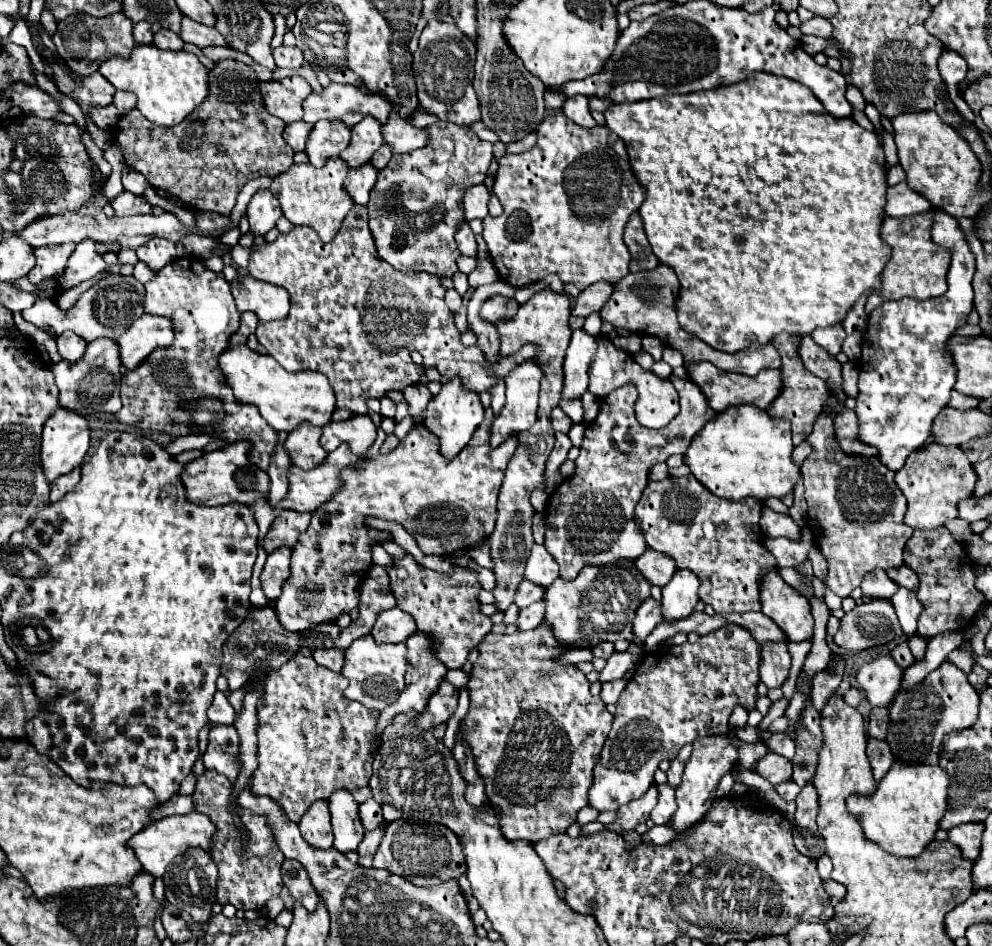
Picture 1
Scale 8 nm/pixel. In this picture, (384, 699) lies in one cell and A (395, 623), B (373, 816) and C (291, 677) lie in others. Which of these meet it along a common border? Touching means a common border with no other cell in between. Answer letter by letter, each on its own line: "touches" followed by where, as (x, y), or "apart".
A: touches (385, 642)
B: apart
C: touches (353, 699)

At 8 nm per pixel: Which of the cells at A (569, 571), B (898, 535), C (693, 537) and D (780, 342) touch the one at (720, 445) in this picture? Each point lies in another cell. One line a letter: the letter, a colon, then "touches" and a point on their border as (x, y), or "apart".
A: touches (697, 433)
B: touches (801, 473)
C: touches (722, 496)
D: touches (786, 421)

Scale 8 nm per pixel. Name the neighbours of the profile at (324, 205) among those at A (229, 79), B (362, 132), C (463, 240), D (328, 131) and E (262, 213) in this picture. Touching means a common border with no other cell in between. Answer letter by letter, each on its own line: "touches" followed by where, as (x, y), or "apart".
A: touches (286, 170)
B: touches (345, 161)
C: apart
D: touches (323, 163)
E: touches (277, 200)

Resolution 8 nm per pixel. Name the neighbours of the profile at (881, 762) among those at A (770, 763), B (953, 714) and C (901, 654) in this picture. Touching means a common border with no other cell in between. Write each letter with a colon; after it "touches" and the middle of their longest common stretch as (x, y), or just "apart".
A: apart
B: touches (890, 747)
C: apart

